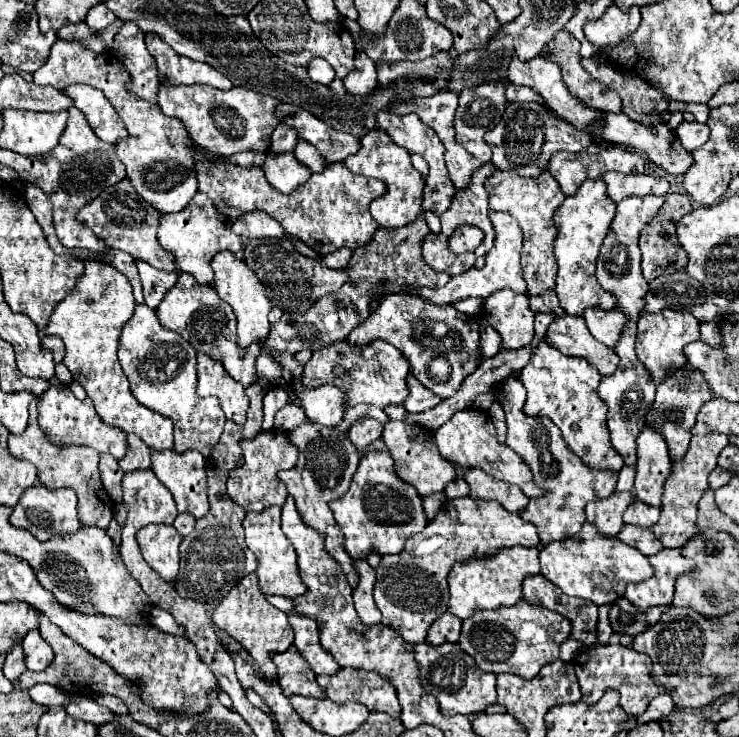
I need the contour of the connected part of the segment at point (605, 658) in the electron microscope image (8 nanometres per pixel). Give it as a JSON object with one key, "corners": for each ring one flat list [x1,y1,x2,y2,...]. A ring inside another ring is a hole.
{"corners":[[622,644,586,648,574,660,574,670,580,682,580,690,582,690,582,702,596,704,602,698,606,688,614,688,620,692,622,708,632,716,640,716,652,698,666,694,666,688,654,682,650,668,652,668,652,662,648,660,648,656,636,652,630,646,622,646]]}

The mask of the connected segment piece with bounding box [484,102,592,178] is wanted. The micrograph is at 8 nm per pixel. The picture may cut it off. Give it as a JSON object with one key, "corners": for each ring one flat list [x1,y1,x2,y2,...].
{"corners":[[512,102,506,106,502,120,494,130,490,130,486,136,488,146,492,148,492,164,498,170,518,172,524,178,536,178,540,172,546,170,548,160,558,150,568,152,582,152,592,144,592,138,576,130,572,124,556,120,548,114,548,110,542,104,536,102]]}

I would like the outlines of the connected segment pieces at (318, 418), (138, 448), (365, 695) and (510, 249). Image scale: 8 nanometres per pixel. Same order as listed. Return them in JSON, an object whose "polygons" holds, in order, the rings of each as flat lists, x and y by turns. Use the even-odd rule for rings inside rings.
{"polygons":[[[284,354,280,356,280,362,284,364,284,382,280,384,280,388,288,392,290,402,302,406,306,410,306,416,318,424,338,424,344,416,344,394,334,386,306,390,300,380,302,366,294,360,294,356]],[[128,434,128,454,124,456,124,462,120,462,120,468,124,472,132,472,138,468,150,468,150,450,148,446,138,438]],[[340,668,334,676,318,676,318,684,334,702,360,702,370,712,384,712,400,718,400,702,392,682,376,672,360,668]],[[490,210,490,220,492,220,492,226,496,230,496,240,494,240,494,246,492,250,488,252,486,256,486,266,484,268,470,268,466,270,464,274,460,276,454,276,448,286,440,288,440,290,430,290,430,288,404,288,412,294,418,294,434,304,454,304,458,300,466,300,470,296,480,296,480,298,488,298,492,292,496,290,502,290,502,288,510,288,514,292,520,292,524,294,526,292,526,284,524,284,524,278,522,278,522,266,520,266,520,248,522,248,522,230,518,226,516,220,512,220,510,214,504,214,504,212,492,212]]]}

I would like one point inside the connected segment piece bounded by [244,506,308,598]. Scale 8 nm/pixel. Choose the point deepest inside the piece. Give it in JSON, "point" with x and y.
{"point":[277,571]}

